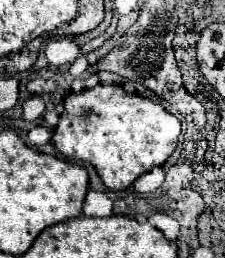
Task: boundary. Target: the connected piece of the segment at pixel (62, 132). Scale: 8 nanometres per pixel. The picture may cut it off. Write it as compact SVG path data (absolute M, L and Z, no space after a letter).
M98 83L92 89L82 89L80 93L68 93L62 105L64 111L60 113L60 121L54 127L52 143L66 159L90 163L110 191L122 191L130 187L144 171L164 165L164 161L176 149L180 135L180 121L172 113L168 113L160 103L154 103L136 93L128 93L122 85Z

